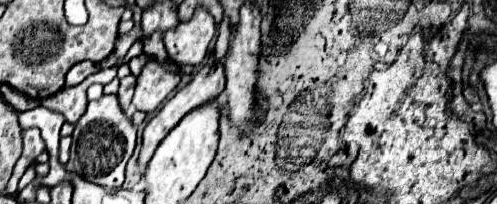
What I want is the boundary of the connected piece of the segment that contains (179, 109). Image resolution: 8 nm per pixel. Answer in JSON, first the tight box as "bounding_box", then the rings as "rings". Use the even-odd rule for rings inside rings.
{"bounding_box":[137,51,225,171],"rings":[[[211,51],[209,57],[207,57],[207,61],[205,61],[205,65],[203,65],[197,73],[193,73],[191,81],[189,81],[183,89],[179,89],[173,97],[169,97],[169,99],[161,105],[161,109],[149,119],[149,123],[147,123],[145,131],[143,131],[143,149],[141,149],[139,163],[137,163],[139,169],[141,169],[141,171],[145,169],[145,163],[149,163],[149,159],[153,157],[157,145],[165,139],[165,135],[167,135],[187,113],[191,113],[193,109],[197,109],[197,107],[201,107],[201,105],[205,105],[205,103],[209,103],[209,101],[213,101],[213,99],[217,99],[223,89],[225,89],[223,63],[219,63],[219,61],[215,59],[215,51]]]}

